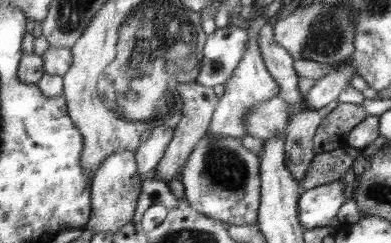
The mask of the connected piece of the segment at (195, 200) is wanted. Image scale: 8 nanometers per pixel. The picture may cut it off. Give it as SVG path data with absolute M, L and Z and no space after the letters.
M206 132L181 173L184 198L192 209L229 225L255 225L260 210L260 157L239 137L213 137Z

